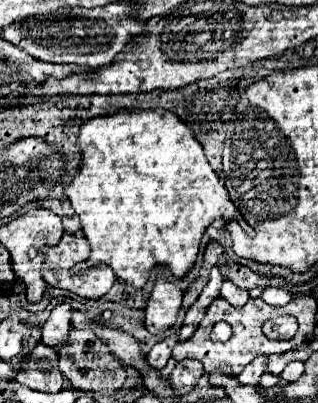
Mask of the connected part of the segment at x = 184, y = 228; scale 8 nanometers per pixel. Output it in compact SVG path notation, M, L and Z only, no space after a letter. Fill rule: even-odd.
M119 111L109 117L89 119L81 125L79 147L83 151L81 171L65 189L65 195L81 219L81 231L91 245L91 255L87 261L77 263L71 269L71 275L103 263L113 269L119 281L125 281L135 289L145 287L151 275L149 271L155 267L169 267L169 271L181 279L195 265L207 227L215 219L237 219L237 209L229 199L225 185L207 163L201 143L171 111Z

